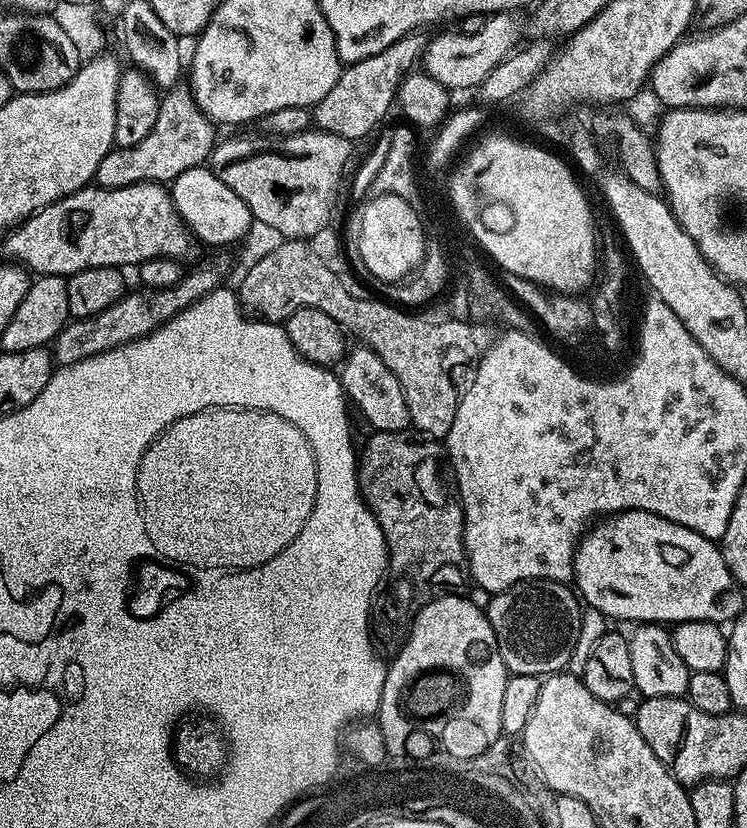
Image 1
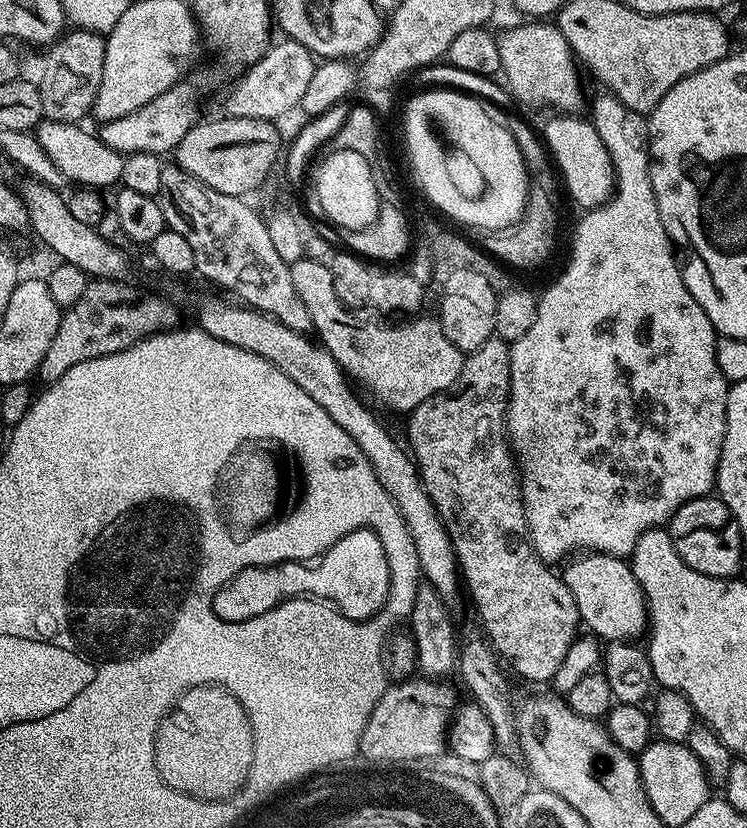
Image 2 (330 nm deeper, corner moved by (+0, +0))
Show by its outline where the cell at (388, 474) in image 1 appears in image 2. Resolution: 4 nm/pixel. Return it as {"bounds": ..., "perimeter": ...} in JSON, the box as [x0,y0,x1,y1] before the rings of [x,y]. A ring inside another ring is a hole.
{"bounds":[407,338,581,682],"perimeter":[[[499,338],[488,339],[481,348],[465,355],[464,365],[458,374],[456,381],[445,392],[434,394],[426,398],[412,412],[407,413],[408,440],[407,447],[416,462],[416,468],[420,471],[420,480],[428,491],[428,497],[432,499],[432,505],[442,514],[456,512],[447,521],[449,532],[452,536],[460,536],[460,540],[472,540],[472,544],[484,544],[484,612],[478,616],[479,623],[484,624],[483,633],[490,641],[495,654],[507,667],[512,667],[524,680],[544,680],[551,682],[554,674],[558,674],[558,666],[562,658],[566,658],[566,650],[570,650],[572,643],[576,641],[578,629],[581,627],[580,615],[578,614],[578,602],[574,602],[574,594],[565,586],[563,579],[551,572],[549,565],[534,550],[532,541],[528,538],[528,523],[526,522],[526,510],[524,509],[524,495],[520,492],[520,473],[516,457],[510,447],[510,441],[506,435],[506,413],[508,410],[508,391],[510,390],[510,354],[509,345]]]}

